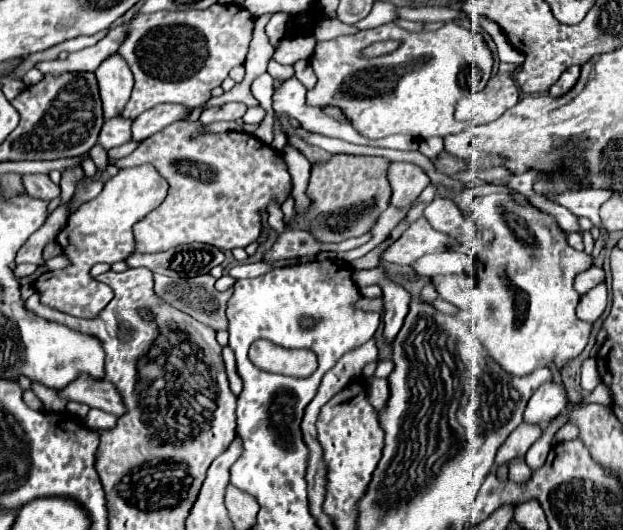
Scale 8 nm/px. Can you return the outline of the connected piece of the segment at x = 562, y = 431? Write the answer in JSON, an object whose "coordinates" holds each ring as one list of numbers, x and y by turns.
{"coordinates":[[566,423,566,425,564,425,564,427,560,427,560,429,558,429,558,433,554,435,552,445,560,443,560,441,566,441,566,439,576,439,576,437,578,437,578,429,574,429,574,425]]}

